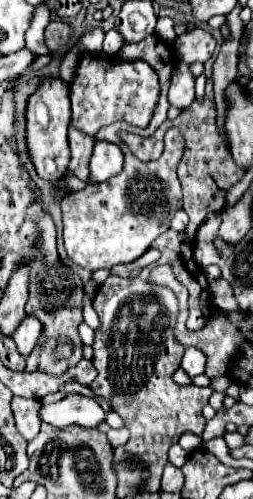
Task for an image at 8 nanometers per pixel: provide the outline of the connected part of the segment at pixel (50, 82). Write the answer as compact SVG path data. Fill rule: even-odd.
M46 78L44 82L40 82L40 86L28 98L26 104L26 146L38 176L52 184L56 184L68 172L70 162L70 148L66 136L68 124L70 124L68 84L62 78Z

